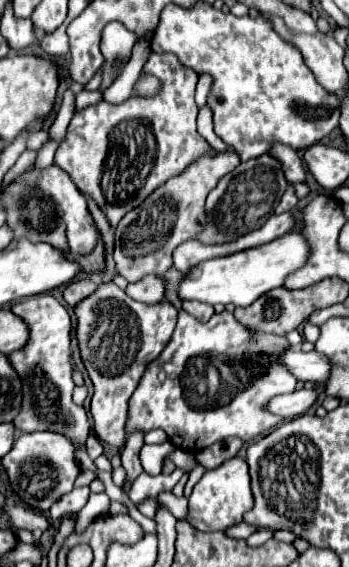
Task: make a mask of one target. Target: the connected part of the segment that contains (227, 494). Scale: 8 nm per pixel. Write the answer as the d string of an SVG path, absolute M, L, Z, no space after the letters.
M232 457L210 469L202 475L202 479L194 485L192 495L188 497L188 521L202 531L226 531L228 527L240 523L244 513L252 509L252 491L250 491L250 475L248 463L242 457Z

